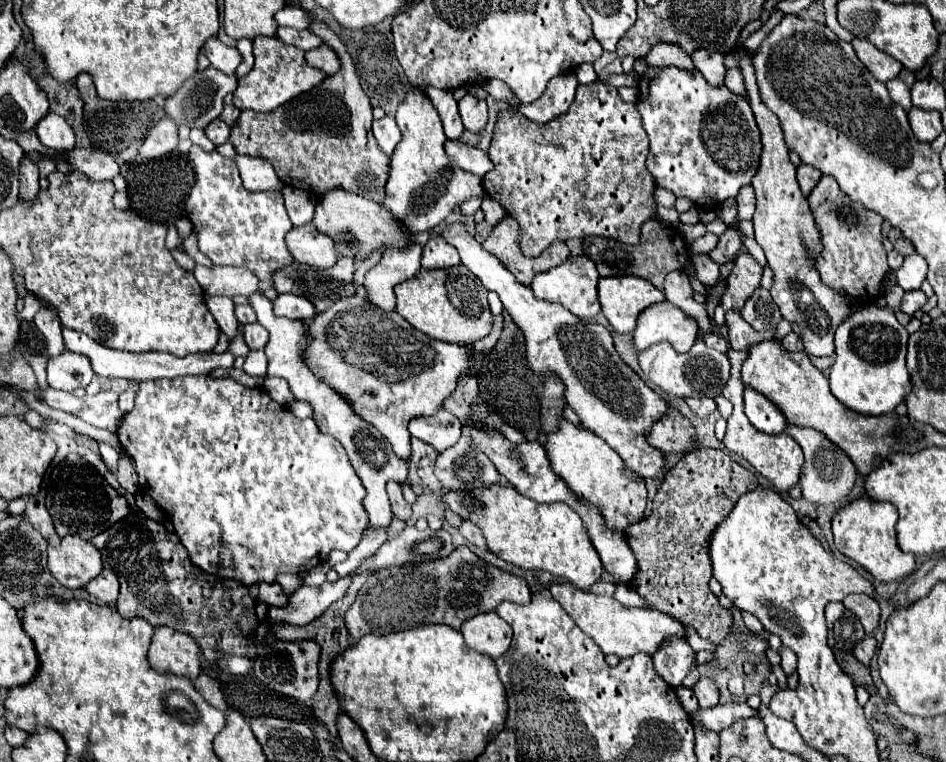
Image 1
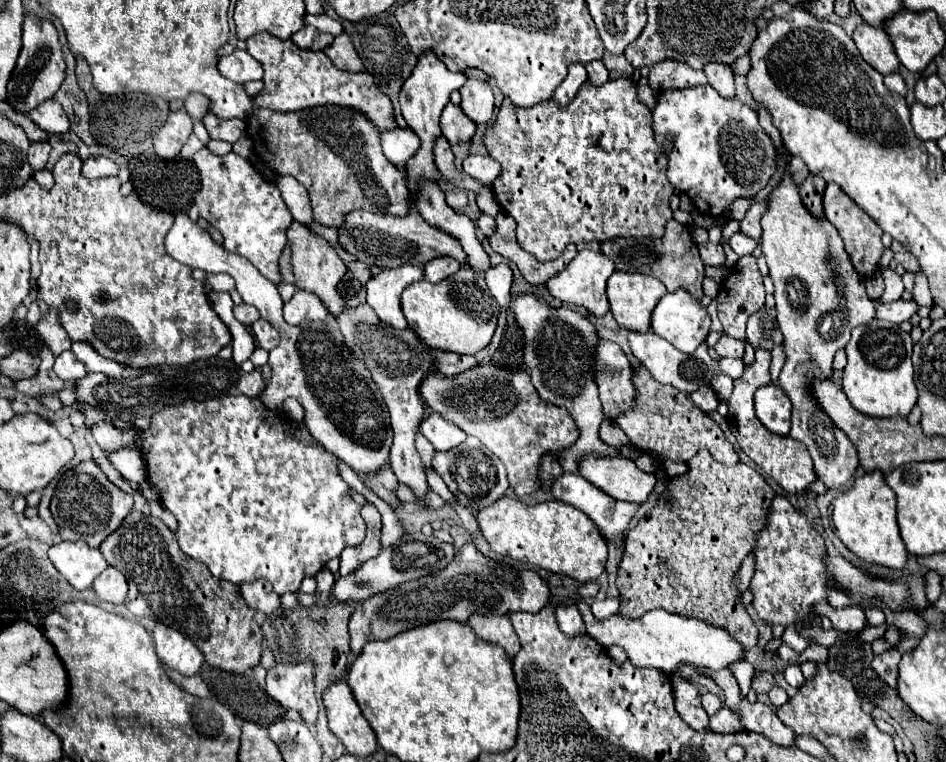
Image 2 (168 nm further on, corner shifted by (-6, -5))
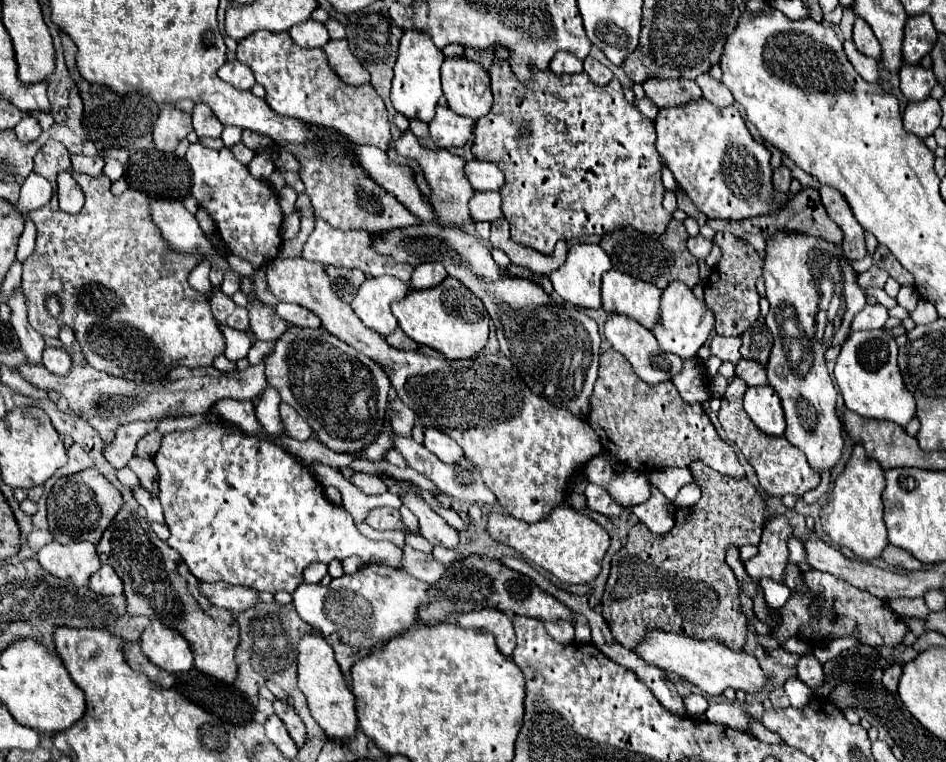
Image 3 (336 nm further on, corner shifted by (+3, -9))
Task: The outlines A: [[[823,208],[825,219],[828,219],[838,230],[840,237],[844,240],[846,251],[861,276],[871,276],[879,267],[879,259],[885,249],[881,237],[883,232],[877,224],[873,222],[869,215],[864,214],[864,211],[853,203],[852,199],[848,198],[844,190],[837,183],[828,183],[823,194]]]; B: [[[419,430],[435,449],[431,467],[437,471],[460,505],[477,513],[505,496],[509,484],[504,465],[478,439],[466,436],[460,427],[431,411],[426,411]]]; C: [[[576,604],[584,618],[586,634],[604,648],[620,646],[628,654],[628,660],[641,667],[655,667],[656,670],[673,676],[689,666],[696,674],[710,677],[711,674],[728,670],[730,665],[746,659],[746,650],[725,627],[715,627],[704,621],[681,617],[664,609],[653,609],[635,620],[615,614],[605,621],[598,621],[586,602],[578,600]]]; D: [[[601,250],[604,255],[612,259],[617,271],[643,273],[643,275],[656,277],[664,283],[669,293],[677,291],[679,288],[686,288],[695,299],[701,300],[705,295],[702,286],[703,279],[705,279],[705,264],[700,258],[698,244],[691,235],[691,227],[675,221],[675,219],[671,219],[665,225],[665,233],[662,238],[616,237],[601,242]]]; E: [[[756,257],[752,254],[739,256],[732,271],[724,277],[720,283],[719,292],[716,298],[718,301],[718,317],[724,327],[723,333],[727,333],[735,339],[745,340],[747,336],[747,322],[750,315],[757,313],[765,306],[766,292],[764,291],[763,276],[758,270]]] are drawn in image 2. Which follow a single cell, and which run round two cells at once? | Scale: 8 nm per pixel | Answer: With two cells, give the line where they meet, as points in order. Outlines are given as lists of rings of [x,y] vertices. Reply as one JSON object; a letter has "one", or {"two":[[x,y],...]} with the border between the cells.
{"A":"one","B":{"two":[[467,436],[458,446],[445,451],[435,452]]},"C":"one","D":"one","E":"one"}

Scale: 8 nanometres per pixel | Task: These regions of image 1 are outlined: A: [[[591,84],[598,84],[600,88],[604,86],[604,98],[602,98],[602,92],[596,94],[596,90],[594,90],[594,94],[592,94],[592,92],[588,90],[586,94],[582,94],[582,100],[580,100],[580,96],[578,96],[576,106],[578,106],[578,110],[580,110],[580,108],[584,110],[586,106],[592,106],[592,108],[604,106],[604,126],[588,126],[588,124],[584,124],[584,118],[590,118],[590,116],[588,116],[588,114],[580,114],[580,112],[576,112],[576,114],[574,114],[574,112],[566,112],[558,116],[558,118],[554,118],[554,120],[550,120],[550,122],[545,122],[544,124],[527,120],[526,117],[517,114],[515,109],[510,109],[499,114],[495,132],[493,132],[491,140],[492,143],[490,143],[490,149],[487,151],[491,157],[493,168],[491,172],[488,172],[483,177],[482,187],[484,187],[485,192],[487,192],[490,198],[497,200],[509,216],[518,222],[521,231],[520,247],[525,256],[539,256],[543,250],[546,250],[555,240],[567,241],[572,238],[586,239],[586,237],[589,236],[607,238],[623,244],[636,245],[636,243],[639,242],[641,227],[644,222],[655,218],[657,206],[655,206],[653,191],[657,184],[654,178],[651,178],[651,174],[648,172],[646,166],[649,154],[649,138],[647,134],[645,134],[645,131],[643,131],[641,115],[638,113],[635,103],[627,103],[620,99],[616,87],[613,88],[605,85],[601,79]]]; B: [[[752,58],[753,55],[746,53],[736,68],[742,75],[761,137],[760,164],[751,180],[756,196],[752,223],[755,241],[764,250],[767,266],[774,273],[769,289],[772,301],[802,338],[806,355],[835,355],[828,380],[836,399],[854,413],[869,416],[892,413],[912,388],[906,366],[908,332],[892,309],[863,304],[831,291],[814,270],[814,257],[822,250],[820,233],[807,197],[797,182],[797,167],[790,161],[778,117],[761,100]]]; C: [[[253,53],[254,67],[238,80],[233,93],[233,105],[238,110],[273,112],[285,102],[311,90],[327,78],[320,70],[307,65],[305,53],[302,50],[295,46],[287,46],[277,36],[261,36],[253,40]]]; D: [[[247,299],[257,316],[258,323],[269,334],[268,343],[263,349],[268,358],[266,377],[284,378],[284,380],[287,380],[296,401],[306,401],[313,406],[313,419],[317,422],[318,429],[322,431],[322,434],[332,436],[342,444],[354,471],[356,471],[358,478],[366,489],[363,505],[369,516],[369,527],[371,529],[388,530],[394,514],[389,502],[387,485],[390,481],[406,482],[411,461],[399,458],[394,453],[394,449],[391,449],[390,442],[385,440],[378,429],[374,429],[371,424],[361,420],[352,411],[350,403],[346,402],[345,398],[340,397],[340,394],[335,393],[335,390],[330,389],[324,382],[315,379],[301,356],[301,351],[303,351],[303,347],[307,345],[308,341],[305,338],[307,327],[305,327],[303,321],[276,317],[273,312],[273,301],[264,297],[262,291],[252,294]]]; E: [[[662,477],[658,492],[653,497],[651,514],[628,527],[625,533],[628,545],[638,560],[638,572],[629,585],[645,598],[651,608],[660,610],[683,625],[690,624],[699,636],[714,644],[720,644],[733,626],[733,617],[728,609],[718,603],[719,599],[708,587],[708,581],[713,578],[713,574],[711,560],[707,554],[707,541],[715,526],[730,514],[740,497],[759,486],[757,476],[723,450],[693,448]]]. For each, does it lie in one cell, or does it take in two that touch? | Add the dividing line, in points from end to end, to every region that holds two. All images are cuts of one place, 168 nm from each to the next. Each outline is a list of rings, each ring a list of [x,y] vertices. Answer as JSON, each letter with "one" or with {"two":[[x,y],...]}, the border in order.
{"A":"one","B":{"two":[[864,304],[852,311],[835,329],[833,335],[835,354]]},"C":"one","D":"one","E":"one"}

